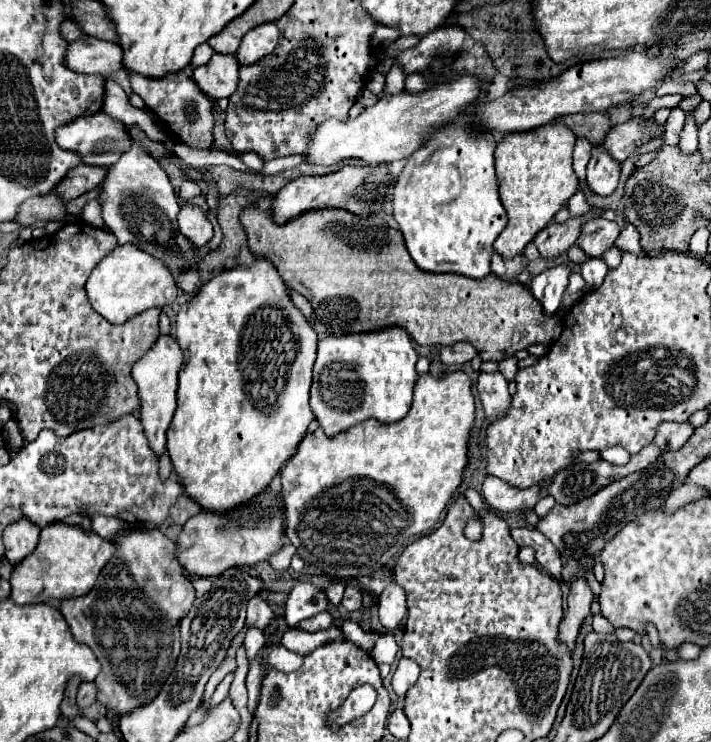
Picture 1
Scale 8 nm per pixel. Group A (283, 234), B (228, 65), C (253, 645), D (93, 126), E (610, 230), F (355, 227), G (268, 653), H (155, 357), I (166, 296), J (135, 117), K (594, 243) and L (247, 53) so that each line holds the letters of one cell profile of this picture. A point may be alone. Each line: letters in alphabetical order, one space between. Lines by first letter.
A F
B
C
D
E K
G
H
I
J
L

